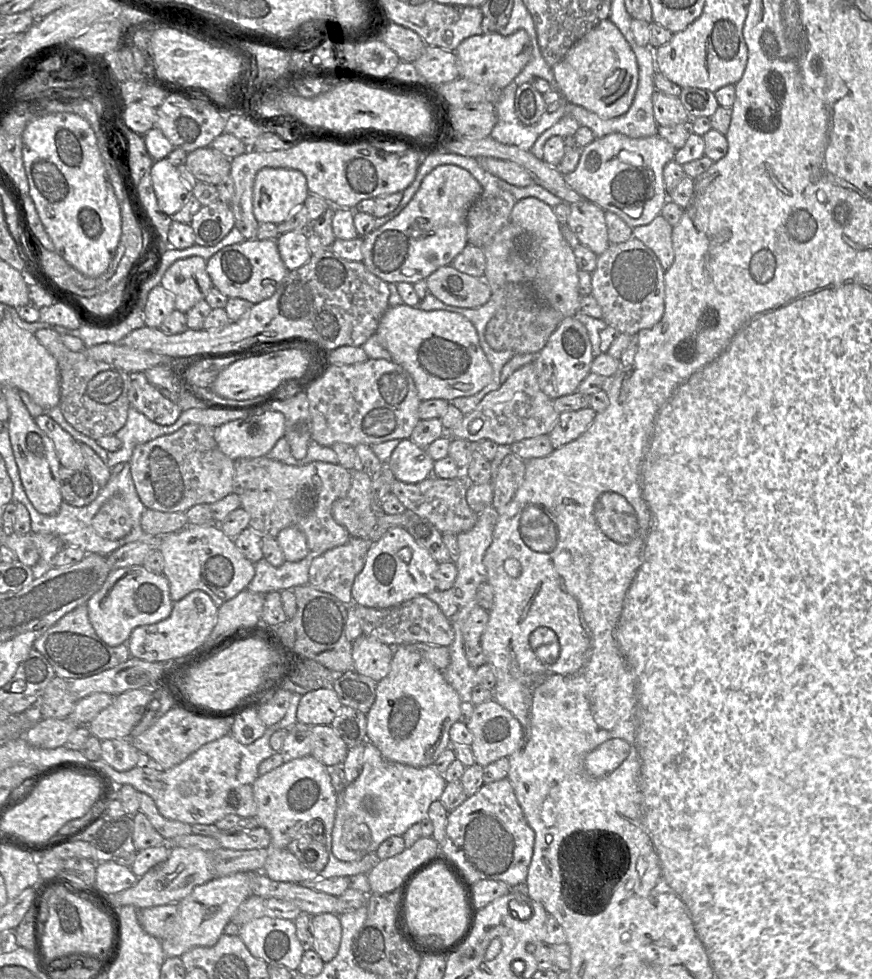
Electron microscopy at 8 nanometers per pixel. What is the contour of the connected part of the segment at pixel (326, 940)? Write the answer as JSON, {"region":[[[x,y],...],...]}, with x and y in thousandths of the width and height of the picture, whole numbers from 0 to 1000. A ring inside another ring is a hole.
{"region":[[[369,933],[358,937],[359,970],[372,984],[380,982],[388,973],[392,947],[389,935]]]}

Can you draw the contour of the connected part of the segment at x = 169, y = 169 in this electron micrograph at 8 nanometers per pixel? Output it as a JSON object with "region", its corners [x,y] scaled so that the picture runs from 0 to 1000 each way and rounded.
{"region":[[[190,162],[177,164],[172,173],[177,197],[183,215],[197,221],[213,206],[217,197],[204,177],[203,171]]]}

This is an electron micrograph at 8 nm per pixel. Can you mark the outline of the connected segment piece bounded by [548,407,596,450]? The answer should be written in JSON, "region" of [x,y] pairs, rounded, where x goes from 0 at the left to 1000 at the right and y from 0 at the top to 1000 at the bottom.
{"region":[[[677,416],[642,422],[628,443],[634,459],[662,448],[677,435],[682,425],[683,421]]]}

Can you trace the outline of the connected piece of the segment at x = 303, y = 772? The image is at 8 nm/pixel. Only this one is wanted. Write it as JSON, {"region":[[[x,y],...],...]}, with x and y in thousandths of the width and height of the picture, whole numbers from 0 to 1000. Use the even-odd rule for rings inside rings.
{"region":[[[358,771],[337,775],[321,783],[296,793],[290,800],[290,813],[294,819],[294,838],[311,854],[306,865],[306,876],[302,892],[311,899],[319,901],[344,902],[382,896],[403,896],[421,893],[436,878],[430,871],[420,872],[412,879],[394,880],[381,871],[381,847],[384,839],[388,812],[384,810],[377,792],[377,785]],[[361,838],[369,840],[373,853],[373,866],[376,882],[367,891],[349,886],[330,868],[334,859],[350,852],[358,854]]]}

